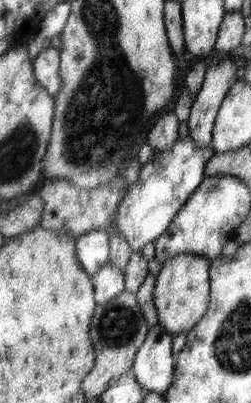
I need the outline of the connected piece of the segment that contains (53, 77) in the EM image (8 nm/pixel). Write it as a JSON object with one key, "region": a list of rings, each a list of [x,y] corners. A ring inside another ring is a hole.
{"region":[[[48,47],[41,49],[34,61],[35,76],[38,77],[39,84],[53,96],[63,88],[62,70],[59,69],[61,55],[60,48]]]}

